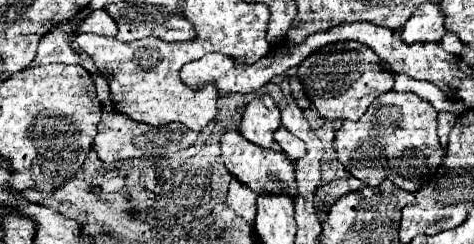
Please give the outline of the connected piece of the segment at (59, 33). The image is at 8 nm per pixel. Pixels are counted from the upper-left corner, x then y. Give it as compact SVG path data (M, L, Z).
M71 23L67 27L55 27L51 33L45 35L45 39L41 39L39 47L37 47L37 57L33 59L33 63L29 67L37 67L37 65L49 65L53 61L59 63L79 63L79 53L71 49L69 45L69 35L77 33L79 23Z

